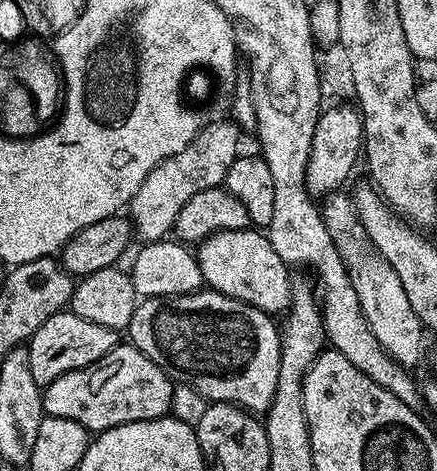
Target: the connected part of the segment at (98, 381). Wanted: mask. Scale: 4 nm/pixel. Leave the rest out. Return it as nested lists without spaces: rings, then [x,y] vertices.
[[[119,343],[103,359],[79,371],[59,375],[41,394],[41,407],[48,416],[75,419],[94,434],[123,423],[150,421],[170,412],[174,382],[132,343]]]

